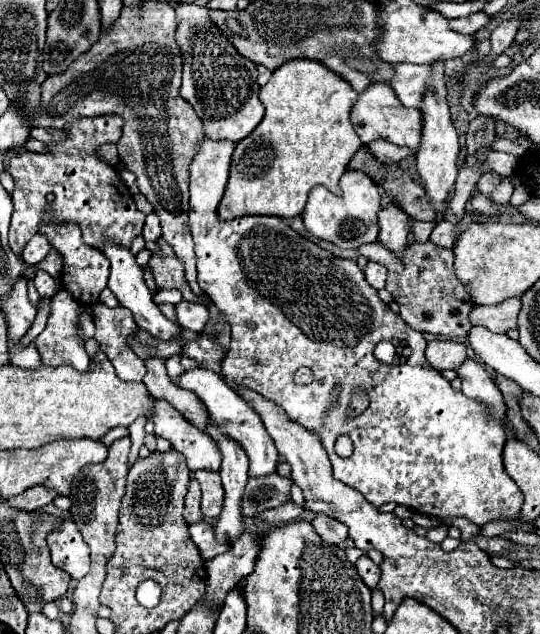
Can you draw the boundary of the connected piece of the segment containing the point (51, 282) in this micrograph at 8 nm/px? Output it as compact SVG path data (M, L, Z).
M37 271L37 275L35 275L35 287L37 287L37 291L39 291L39 295L41 295L41 299L51 299L61 287L59 287L59 283L57 283L57 279L53 279L49 273L45 273L45 271Z

